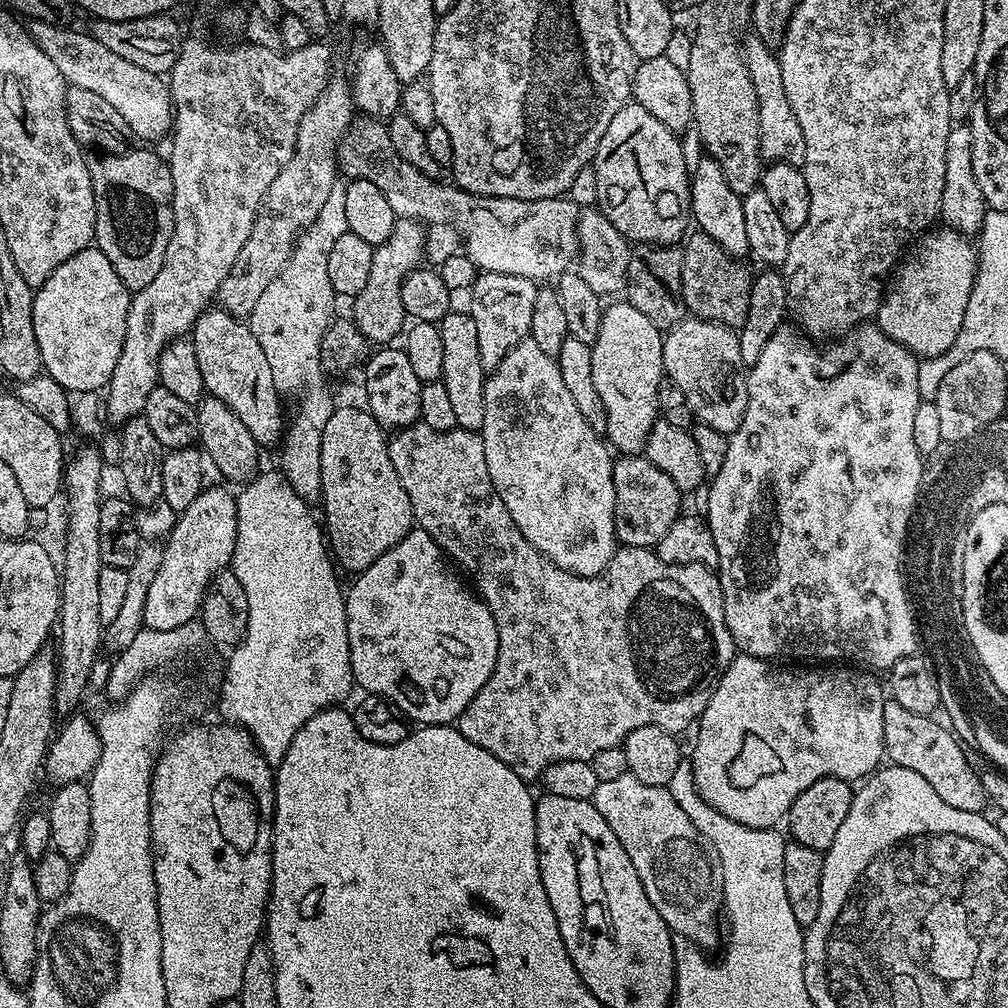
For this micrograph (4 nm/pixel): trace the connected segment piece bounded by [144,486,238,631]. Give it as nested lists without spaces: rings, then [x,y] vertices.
[[[205,487],[204,491],[176,517],[176,525],[163,541],[162,562],[154,573],[154,583],[146,594],[144,627],[150,631],[172,630],[197,619],[204,591],[214,574],[232,563],[235,536],[238,534],[236,499],[224,488]]]

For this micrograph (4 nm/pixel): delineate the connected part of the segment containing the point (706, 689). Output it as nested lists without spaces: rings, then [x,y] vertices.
[[[422,423],[411,424],[408,428],[399,429],[388,441],[390,462],[394,462],[394,470],[398,470],[398,478],[410,498],[410,506],[415,523],[442,549],[444,555],[451,558],[461,569],[472,575],[471,583],[496,623],[498,630],[498,658],[486,686],[474,694],[474,698],[462,710],[458,727],[462,738],[470,738],[474,746],[482,746],[498,762],[506,762],[518,778],[526,782],[539,781],[544,771],[554,762],[570,762],[571,760],[592,761],[598,750],[610,750],[623,745],[630,730],[638,730],[638,726],[658,726],[673,734],[681,734],[688,727],[699,721],[706,710],[722,674],[730,666],[736,655],[736,643],[732,640],[730,630],[724,617],[724,599],[720,577],[715,571],[701,564],[671,564],[662,562],[651,548],[617,547],[610,562],[596,576],[576,576],[572,572],[562,570],[554,562],[550,562],[538,549],[530,546],[526,538],[522,538],[522,530],[514,526],[514,518],[510,518],[510,510],[498,498],[498,490],[494,490],[494,482],[490,482],[490,470],[486,470],[486,454],[484,440],[479,432],[468,432],[464,428],[455,428],[449,432],[430,430],[430,426]]]

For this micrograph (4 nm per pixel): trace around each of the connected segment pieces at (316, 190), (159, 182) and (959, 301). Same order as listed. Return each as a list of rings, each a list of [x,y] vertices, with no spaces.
[[[332,78],[325,84],[310,110],[302,114],[295,152],[271,182],[256,212],[250,236],[246,238],[230,274],[219,286],[216,300],[225,312],[247,319],[266,287],[287,267],[300,233],[318,216],[323,203],[330,196],[330,190],[338,182],[337,150],[344,139],[344,133],[353,123],[352,112],[354,113],[354,97],[351,83],[347,79]]]
[[[136,146],[131,152],[110,156],[96,154],[88,160],[90,178],[94,186],[94,206],[96,207],[95,247],[110,258],[110,266],[122,278],[122,282],[135,290],[150,286],[158,270],[162,270],[162,258],[166,258],[166,246],[174,230],[174,182],[169,161],[156,152],[147,152],[147,147]]]
[[[940,226],[923,233],[891,273],[880,298],[875,323],[891,340],[909,348],[918,358],[950,350],[964,321],[977,263],[977,245],[963,232]]]

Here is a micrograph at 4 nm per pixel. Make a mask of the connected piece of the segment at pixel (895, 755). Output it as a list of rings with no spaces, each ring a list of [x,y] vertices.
[[[888,702],[882,710],[882,734],[885,757],[895,767],[922,774],[922,778],[926,778],[926,782],[934,786],[938,798],[942,798],[946,806],[954,806],[954,810],[979,813],[989,807],[988,796],[980,781],[980,772],[972,769],[963,746],[936,721],[936,718],[910,714],[910,710],[903,706]]]

